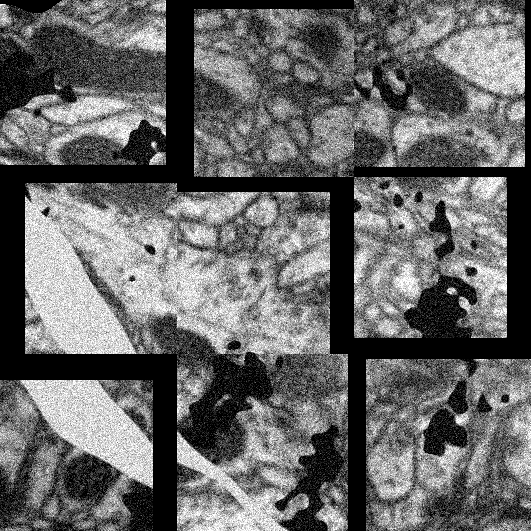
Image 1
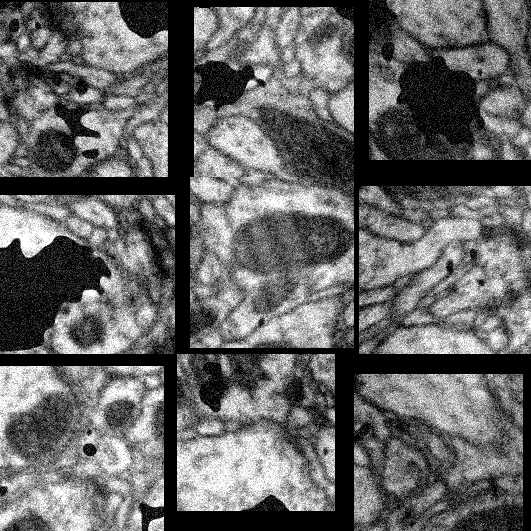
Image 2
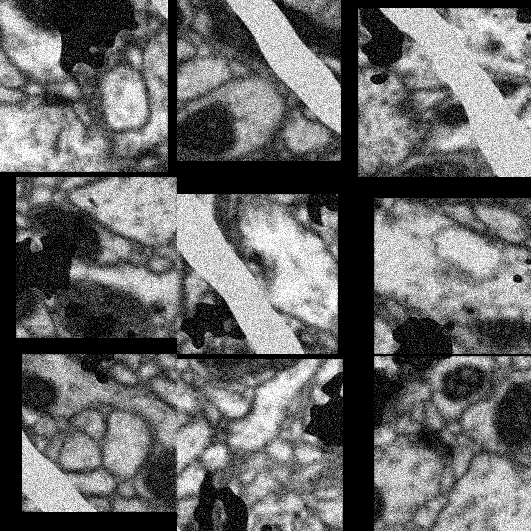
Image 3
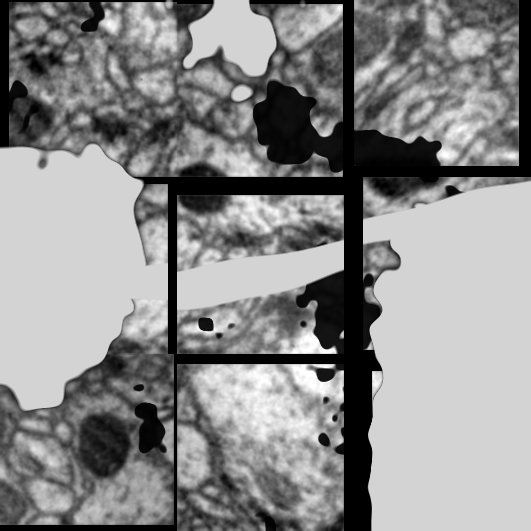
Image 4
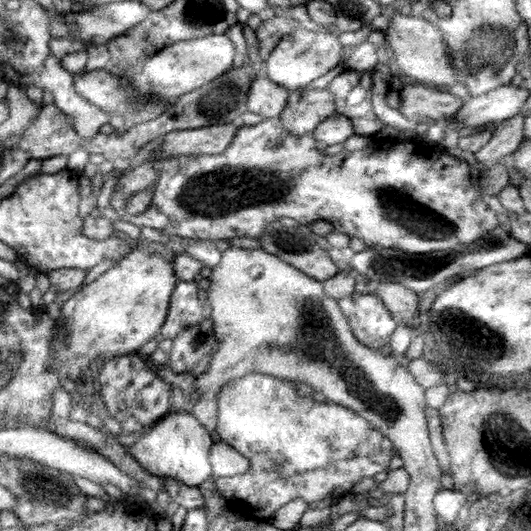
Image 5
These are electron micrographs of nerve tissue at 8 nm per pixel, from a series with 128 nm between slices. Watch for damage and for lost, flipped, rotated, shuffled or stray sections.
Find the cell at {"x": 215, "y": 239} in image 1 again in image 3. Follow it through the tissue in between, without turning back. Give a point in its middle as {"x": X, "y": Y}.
{"x": 509, "y": 228}

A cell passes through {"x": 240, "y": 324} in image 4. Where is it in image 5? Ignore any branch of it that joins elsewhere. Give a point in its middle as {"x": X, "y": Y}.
{"x": 187, "y": 311}

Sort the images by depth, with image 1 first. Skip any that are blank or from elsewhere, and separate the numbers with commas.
1, 3, 2, 5, 4

